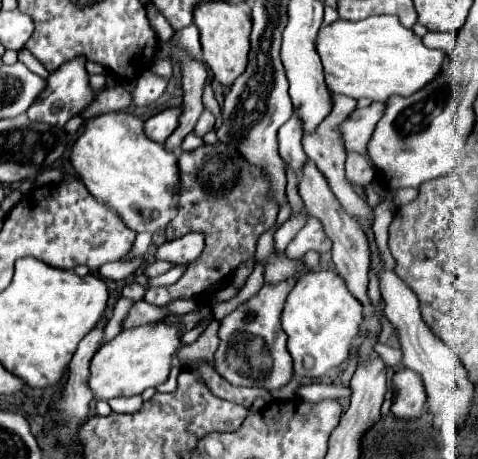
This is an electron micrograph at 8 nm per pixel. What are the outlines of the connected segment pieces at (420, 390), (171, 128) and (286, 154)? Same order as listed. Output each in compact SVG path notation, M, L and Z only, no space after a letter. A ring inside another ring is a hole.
M399 368L391 378L391 388L393 388L391 412L397 418L419 418L423 414L427 392L417 372L409 368Z
M167 108L167 110L161 110L159 114L151 116L145 120L145 134L159 142L159 144L165 144L167 138L175 132L175 128L179 126L179 116L181 116L181 108Z
M297 116L289 118L281 128L279 128L279 154L281 158L285 160L285 164L299 176L305 162L307 162L307 156L303 152L303 146L301 146L301 138L303 138L303 132L301 132L301 120L297 120Z

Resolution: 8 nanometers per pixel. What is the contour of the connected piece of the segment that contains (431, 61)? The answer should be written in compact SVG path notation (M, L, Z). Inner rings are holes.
M369 16L361 22L345 22L343 18L335 20L333 24L327 24L317 34L317 54L323 62L323 74L327 88L333 94L345 94L349 98L371 98L377 102L385 102L393 94L411 96L417 88L423 88L437 72L441 70L441 64L445 62L445 52L427 48L419 36L413 34L413 30L407 30L401 26L397 16Z

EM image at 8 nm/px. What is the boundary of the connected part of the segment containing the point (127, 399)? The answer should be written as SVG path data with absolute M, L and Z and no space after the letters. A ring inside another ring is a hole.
M139 394L137 396L119 396L119 398L109 400L109 406L115 412L135 412L137 408L141 408L141 404L143 404L143 398Z

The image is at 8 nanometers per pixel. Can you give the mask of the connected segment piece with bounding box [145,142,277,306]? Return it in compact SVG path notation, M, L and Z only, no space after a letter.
M219 142L215 146L203 144L193 152L183 152L179 158L181 168L181 194L179 194L179 214L167 224L165 230L153 236L155 244L169 242L185 236L187 232L205 234L205 250L201 256L189 264L187 272L173 286L163 290L149 288L145 300L155 306L165 306L177 298L209 296L213 284L229 284L235 268L253 256L259 236L275 224L277 208L267 200L267 180L251 168L237 150L227 150L227 144Z

